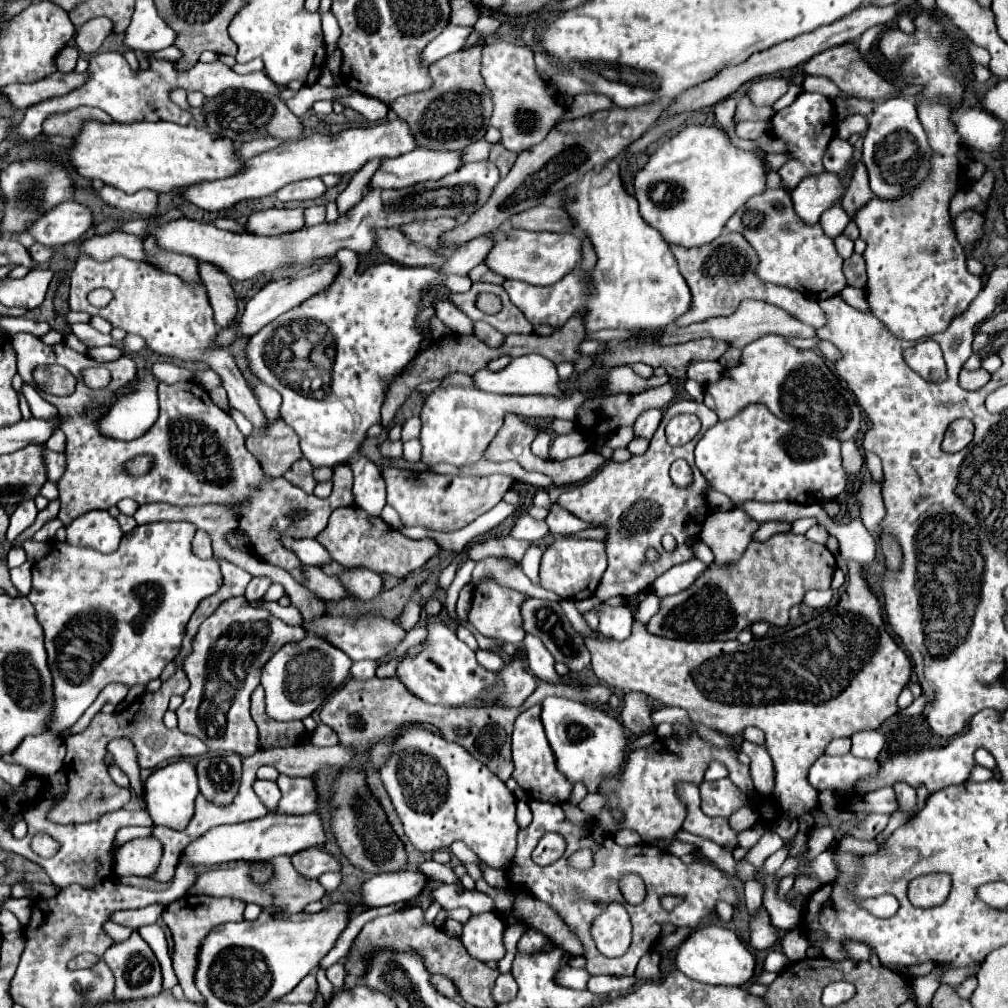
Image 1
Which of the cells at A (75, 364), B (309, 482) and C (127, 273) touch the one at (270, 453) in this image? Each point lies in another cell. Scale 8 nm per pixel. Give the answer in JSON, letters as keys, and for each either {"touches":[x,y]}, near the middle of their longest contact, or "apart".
{"A":{"touches":[258,462]},"B":{"touches":[291,464]},"C":{"touches":[263,432]}}

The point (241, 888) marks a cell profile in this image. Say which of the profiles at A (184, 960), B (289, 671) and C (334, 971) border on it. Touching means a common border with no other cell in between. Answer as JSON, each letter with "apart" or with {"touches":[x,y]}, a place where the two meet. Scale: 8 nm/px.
{"A":{"touches":[220,896]},"B":"apart","C":"apart"}

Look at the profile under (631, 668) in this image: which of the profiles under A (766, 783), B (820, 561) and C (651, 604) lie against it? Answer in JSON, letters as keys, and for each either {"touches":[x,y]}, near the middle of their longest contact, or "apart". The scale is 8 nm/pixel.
{"A":{"touches":[772,769]},"B":{"touches":[684,638]},"C":{"touches":[639,620]}}

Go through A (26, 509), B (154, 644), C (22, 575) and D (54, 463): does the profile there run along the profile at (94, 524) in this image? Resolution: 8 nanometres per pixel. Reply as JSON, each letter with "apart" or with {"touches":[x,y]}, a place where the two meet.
{"A":"apart","B":{"touches":[95,549]},"C":"apart","D":"apart"}

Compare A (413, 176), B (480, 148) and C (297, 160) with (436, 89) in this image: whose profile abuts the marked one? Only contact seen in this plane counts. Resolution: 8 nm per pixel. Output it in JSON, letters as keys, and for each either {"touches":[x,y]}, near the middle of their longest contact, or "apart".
{"A":{"touches":[437,150]},"B":{"touches":[471,144]},"C":{"touches":[409,131]}}

